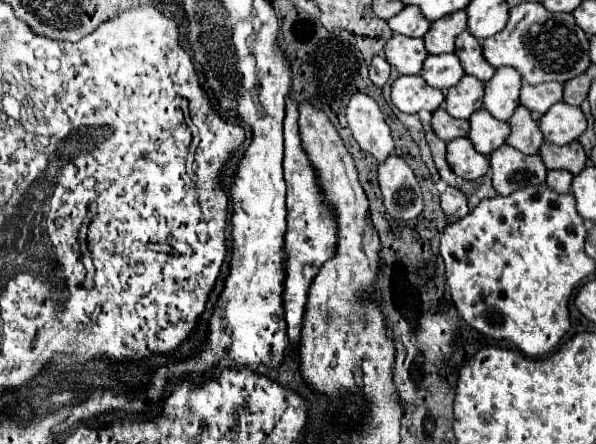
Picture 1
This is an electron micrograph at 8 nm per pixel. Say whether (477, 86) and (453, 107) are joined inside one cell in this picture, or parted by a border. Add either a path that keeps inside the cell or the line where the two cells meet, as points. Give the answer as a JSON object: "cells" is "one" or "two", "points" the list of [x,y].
{"cells":"one","points":[[464,100]]}

